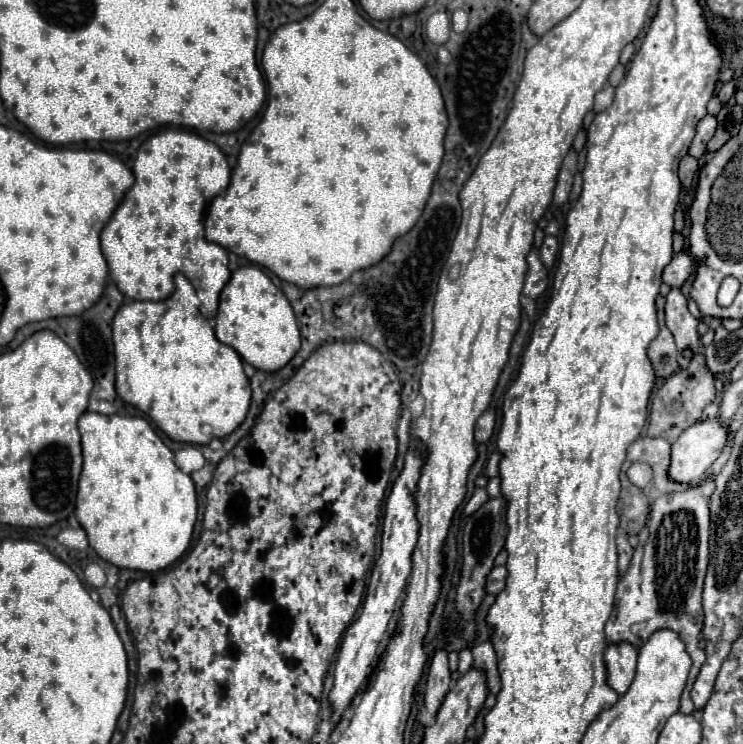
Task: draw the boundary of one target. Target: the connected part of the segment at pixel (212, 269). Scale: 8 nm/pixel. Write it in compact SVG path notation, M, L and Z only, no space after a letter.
M165 128L157 132L155 136L147 138L135 156L133 174L135 184L127 190L123 196L123 202L117 206L109 222L101 230L101 250L109 266L109 274L115 280L117 288L131 300L165 300L175 284L173 276L177 272L183 272L189 282L195 286L197 296L201 300L201 314L207 320L213 320L217 314L219 304L219 292L223 290L223 284L227 284L231 272L229 272L229 260L227 250L215 242L209 242L205 238L203 220L205 210L213 196L227 190L227 184L231 182L231 174L235 168L229 168L226 156L209 140L201 138L199 134L187 132L177 128Z

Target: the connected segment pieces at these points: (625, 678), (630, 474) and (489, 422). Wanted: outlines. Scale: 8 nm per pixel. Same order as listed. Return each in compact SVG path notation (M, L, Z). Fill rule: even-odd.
M609 644L605 650L605 662L609 670L609 686L621 696L627 692L627 684L635 678L635 652L633 644Z
M633 462L631 468L627 470L627 478L629 478L637 488L645 488L645 486L653 480L651 466L647 466L647 464L643 464L643 462Z
M487 410L475 424L475 440L487 442L493 434L493 426L495 426L495 414L491 410Z

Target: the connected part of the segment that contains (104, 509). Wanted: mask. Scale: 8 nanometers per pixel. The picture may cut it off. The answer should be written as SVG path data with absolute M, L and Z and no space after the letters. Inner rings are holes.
M85 412L79 418L79 432L81 432L81 448L83 448L83 472L79 478L79 490L77 490L77 502L75 502L75 516L79 520L79 524L85 528L89 546L101 556L103 560L119 566L119 568L129 568L129 570L143 570L143 572L159 572L165 570L169 564L173 564L177 558L183 556L183 552L187 550L189 542L191 542L191 534L193 534L193 526L197 520L197 494L195 494L195 484L191 480L189 474L181 472L175 466L173 460L173 452L163 444L163 440L155 434L155 430L149 426L149 422L145 418L133 416L129 418L126 414L95 414L95 412Z

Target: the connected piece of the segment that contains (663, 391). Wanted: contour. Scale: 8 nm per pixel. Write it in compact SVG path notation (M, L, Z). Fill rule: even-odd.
M695 354L689 368L681 368L679 372L675 372L675 376L667 378L665 384L657 390L657 394L651 402L647 434L675 442L679 438L679 434L701 416L703 408L713 402L713 398L715 398L715 384L713 382L715 380L705 364L705 358L701 354Z

